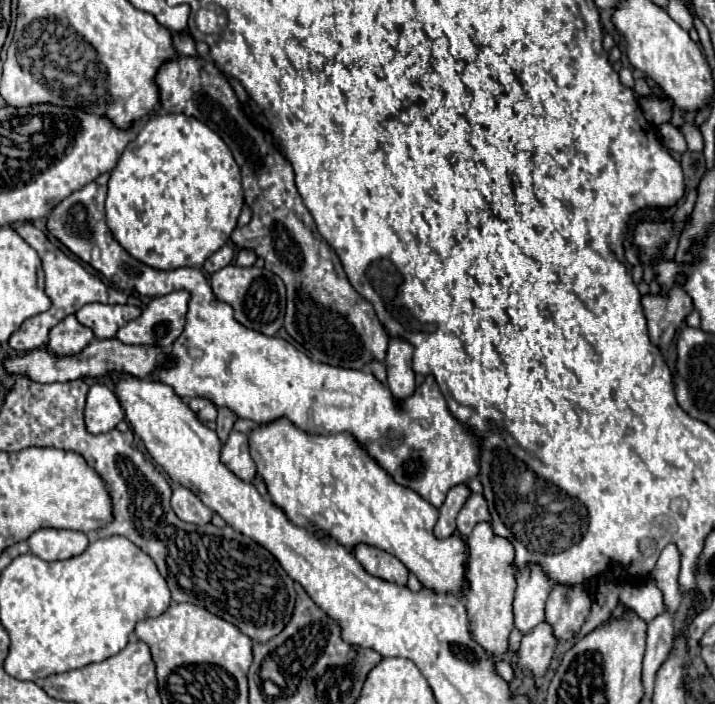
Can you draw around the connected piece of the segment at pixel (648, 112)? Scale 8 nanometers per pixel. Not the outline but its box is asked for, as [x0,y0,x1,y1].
[640,97,672,125]

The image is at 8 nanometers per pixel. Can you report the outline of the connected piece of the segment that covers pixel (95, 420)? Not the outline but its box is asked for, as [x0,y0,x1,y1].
[84,383,124,435]

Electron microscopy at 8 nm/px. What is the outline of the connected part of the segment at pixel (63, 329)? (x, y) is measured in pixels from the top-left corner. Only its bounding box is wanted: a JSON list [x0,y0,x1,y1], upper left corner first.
[48,315,94,355]

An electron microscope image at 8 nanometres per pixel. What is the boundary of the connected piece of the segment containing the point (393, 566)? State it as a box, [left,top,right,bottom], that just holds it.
[354,543,408,585]

